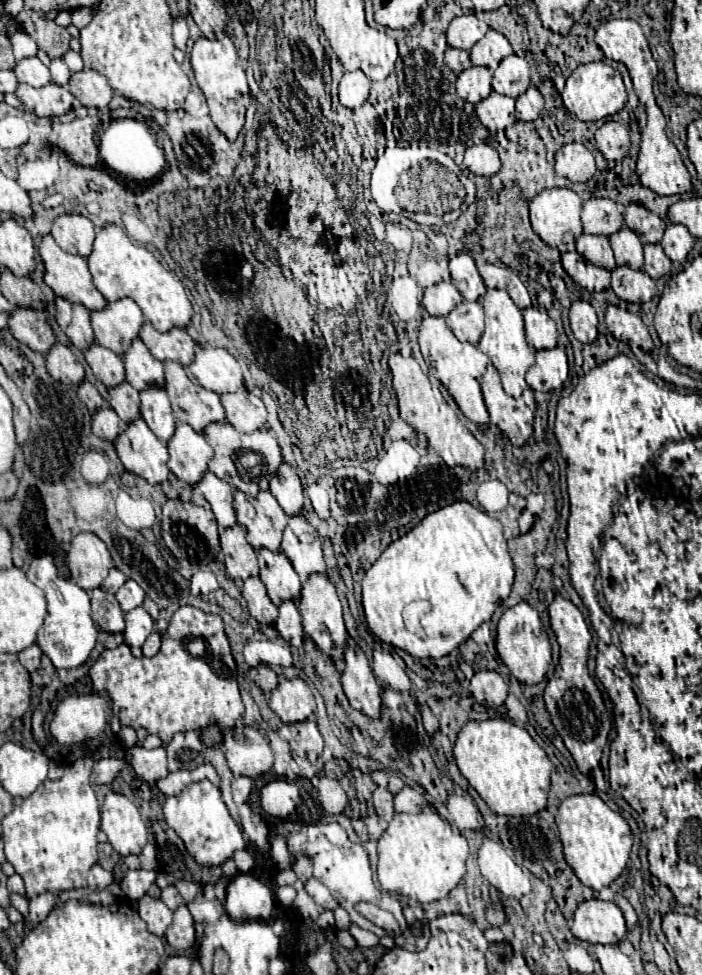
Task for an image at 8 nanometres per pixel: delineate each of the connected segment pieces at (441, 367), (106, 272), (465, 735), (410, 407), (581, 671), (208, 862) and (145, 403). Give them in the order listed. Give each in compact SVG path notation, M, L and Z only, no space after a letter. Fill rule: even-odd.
M424 313L422 325L420 325L420 351L422 351L424 361L428 363L430 371L434 373L434 377L438 377L440 383L448 389L448 393L458 403L460 411L472 423L486 425L488 423L488 411L486 411L486 405L482 399L480 379L482 379L482 373L486 371L488 357L482 351L478 351L474 345L460 343L456 339L456 335L450 331L450 327L446 325L444 317L432 317L428 313Z
M104 225L98 229L92 253L86 257L96 289L106 297L106 301L130 297L138 303L144 317L158 329L170 331L172 327L186 327L192 319L192 305L186 297L182 281L176 273L164 269L160 261L142 245L128 239L126 231L118 225Z
M506 719L470 721L458 733L454 759L460 773L496 815L524 817L546 807L552 763L526 729L520 729Z
M400 353L390 355L388 359L390 371L392 371L392 385L398 397L398 405L400 405L400 417L414 427L416 431L424 433L428 437L428 445L444 459L446 465L454 467L466 467L470 471L476 471L480 467L484 467L484 447L482 443L460 423L458 415L448 407L448 405L440 405L434 397L432 385L428 375L420 369L420 365L416 363L414 357L402 357Z
M556 595L552 605L548 607L548 613L550 613L550 625L556 633L558 645L560 645L560 661L558 661L560 671L558 671L558 675L554 675L548 681L548 685L544 689L546 709L552 717L552 723L558 731L558 735L562 737L566 749L572 753L578 769L584 775L590 775L590 771L600 765L602 749L608 741L608 733L610 733L610 725L612 725L610 715L604 707L602 693L598 691L598 687L586 667L588 645L592 641L592 635L588 631L584 615L578 611L578 607L572 601ZM578 721L580 721L580 733L578 733Z
M208 779L190 783L178 797L166 797L164 803L164 819L166 823L180 835L188 853L204 867L222 865L236 849L244 847L244 837L240 827L230 817L220 789L212 785Z
M162 387L140 391L140 415L156 433L156 437L160 437L162 441L168 441L172 437L172 431L176 429L176 419L172 415L168 395Z

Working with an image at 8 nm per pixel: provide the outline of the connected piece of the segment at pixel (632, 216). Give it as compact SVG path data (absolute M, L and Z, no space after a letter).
M630 203L626 205L624 211L624 223L628 229L636 231L636 235L640 235L642 243L660 243L666 223L654 215L652 211L648 211L646 207L638 205L638 203Z

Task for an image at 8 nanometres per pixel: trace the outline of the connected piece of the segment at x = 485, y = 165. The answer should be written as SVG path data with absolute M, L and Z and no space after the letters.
M474 145L466 151L464 155L464 167L474 173L474 175L482 175L482 177L492 177L494 173L500 171L500 159L498 159L498 151L488 145Z

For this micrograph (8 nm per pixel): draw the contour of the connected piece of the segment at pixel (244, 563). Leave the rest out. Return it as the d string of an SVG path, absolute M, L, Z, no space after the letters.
M238 523L220 529L220 545L226 557L226 575L230 579L246 579L248 575L258 575L254 547L246 541L244 529Z

